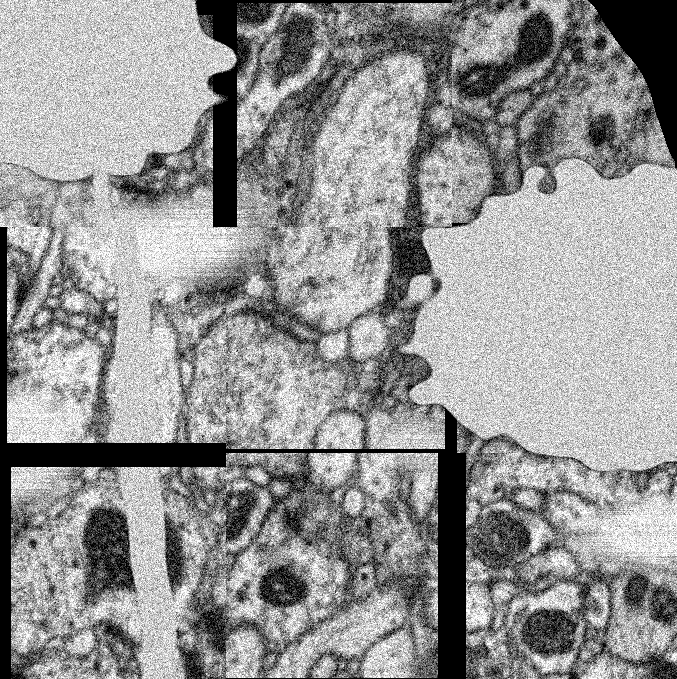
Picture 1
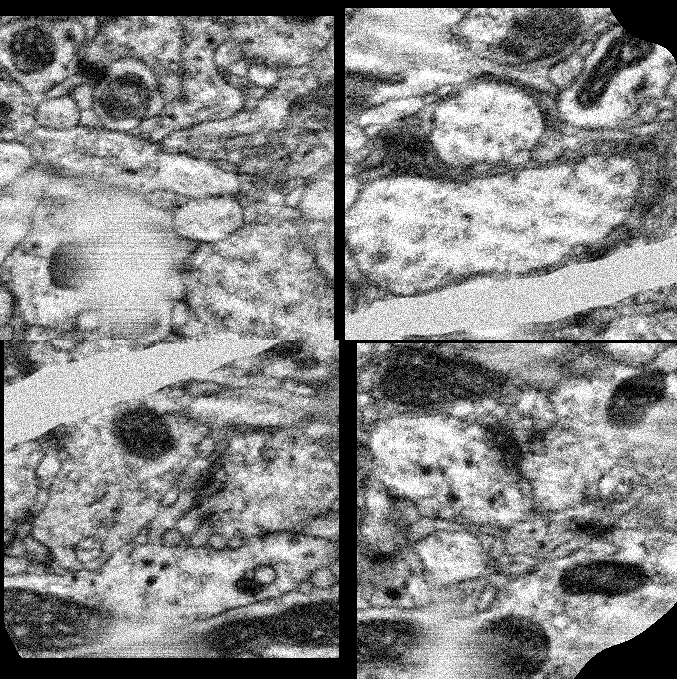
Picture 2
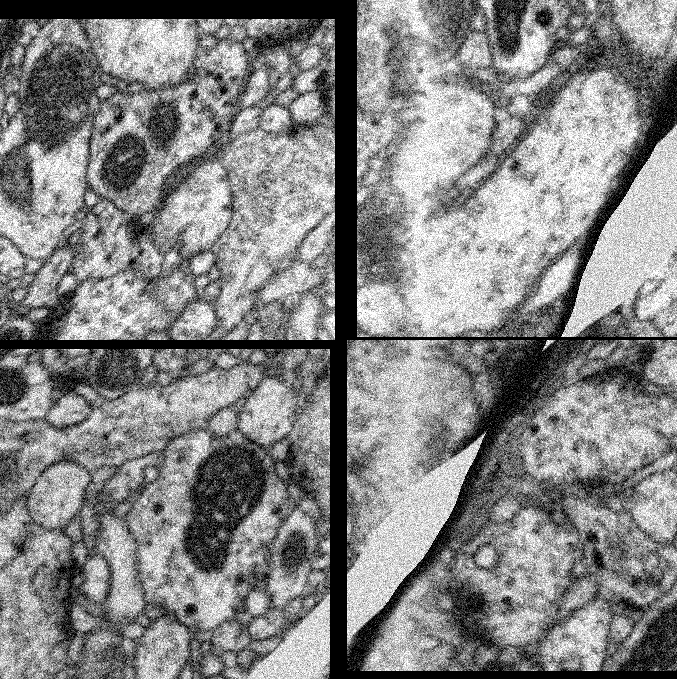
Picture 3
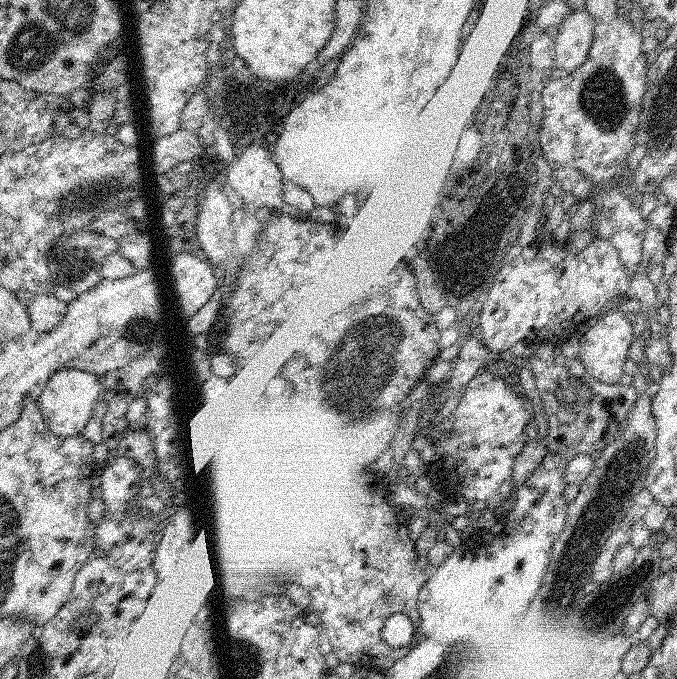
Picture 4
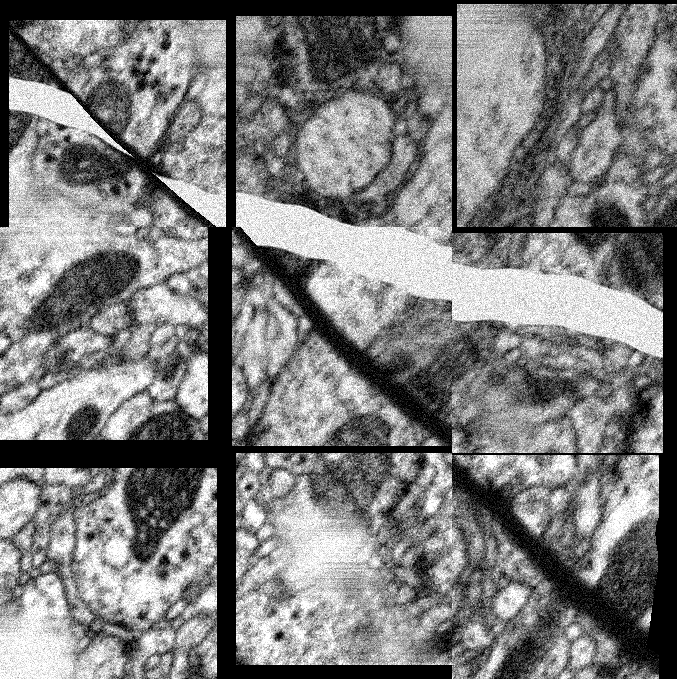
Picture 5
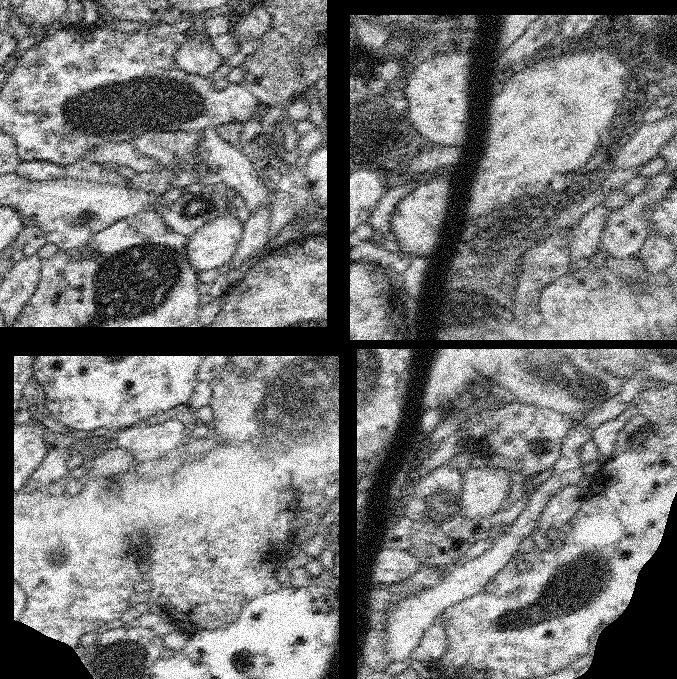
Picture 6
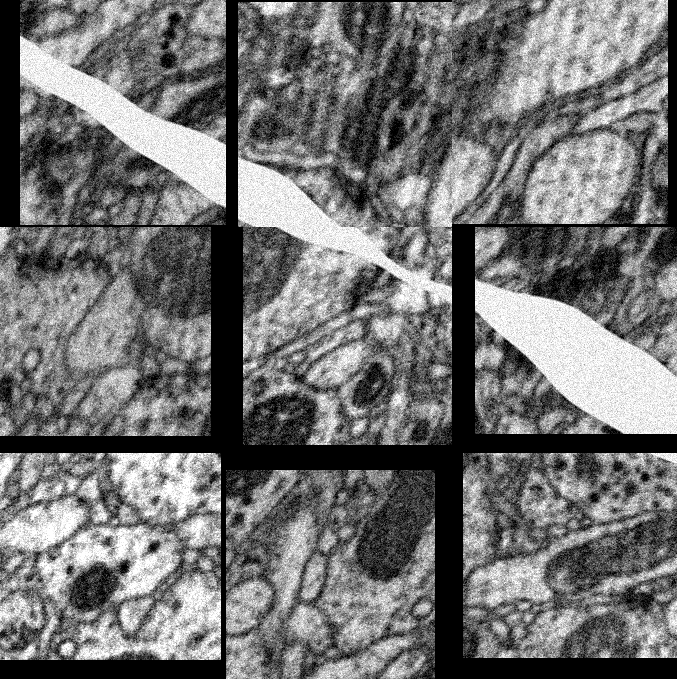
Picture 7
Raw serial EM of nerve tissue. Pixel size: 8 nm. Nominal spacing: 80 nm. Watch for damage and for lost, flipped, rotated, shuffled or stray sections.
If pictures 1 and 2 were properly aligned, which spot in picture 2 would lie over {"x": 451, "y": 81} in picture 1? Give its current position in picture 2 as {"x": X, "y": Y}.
{"x": 594, "y": 139}

